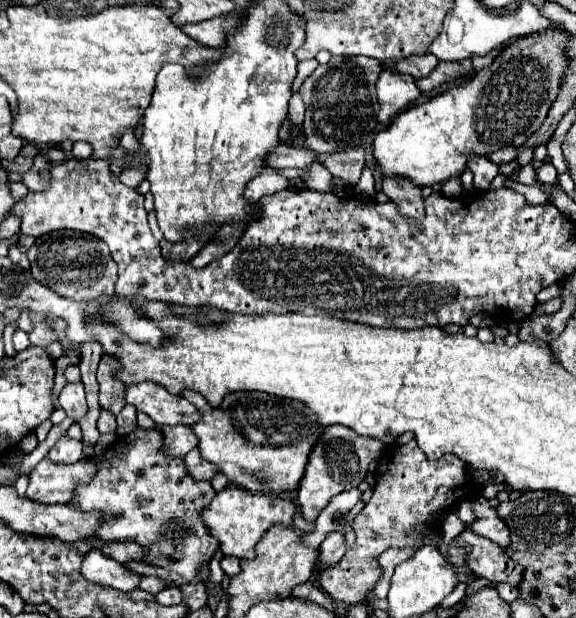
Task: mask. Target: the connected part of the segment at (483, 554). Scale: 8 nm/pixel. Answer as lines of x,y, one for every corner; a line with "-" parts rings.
461,532
457,536
459,544
469,544
473,550
467,556
467,564
473,572
477,572
479,578
487,578
489,582
507,582
511,586
521,584
521,564
513,562
505,550
499,544
493,544
491,540
485,540
483,536
477,536
475,532

